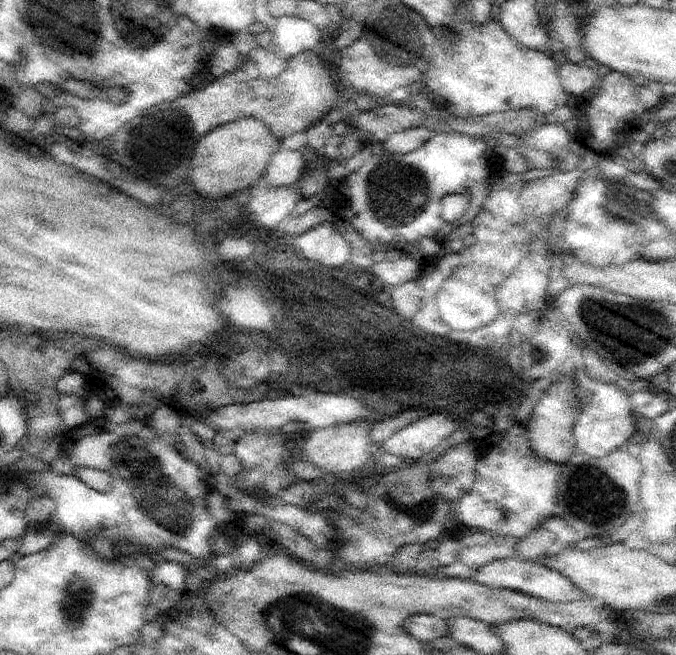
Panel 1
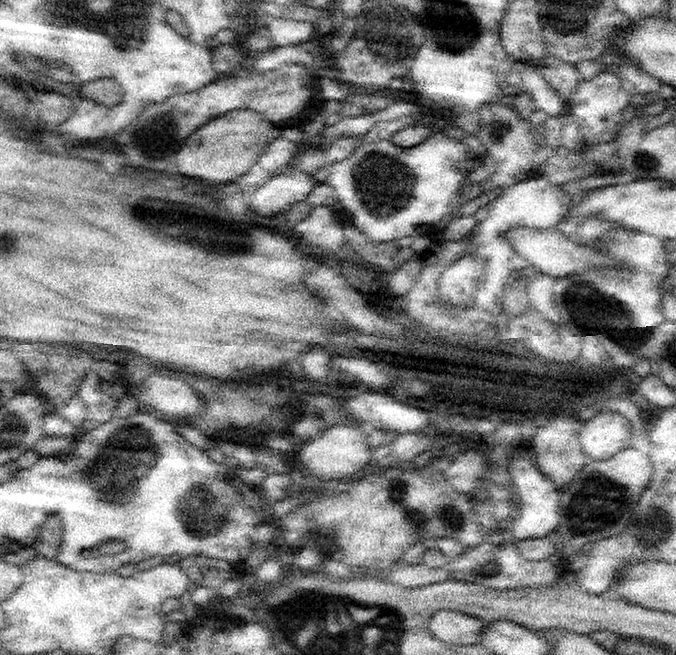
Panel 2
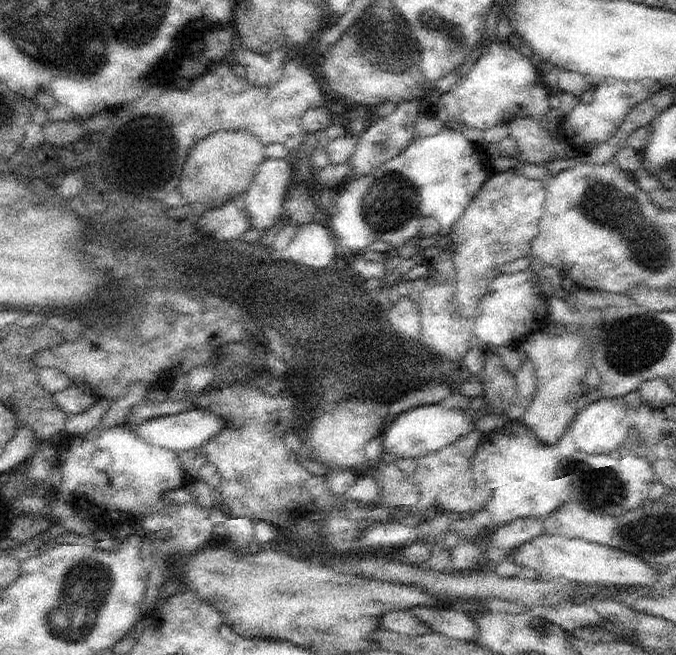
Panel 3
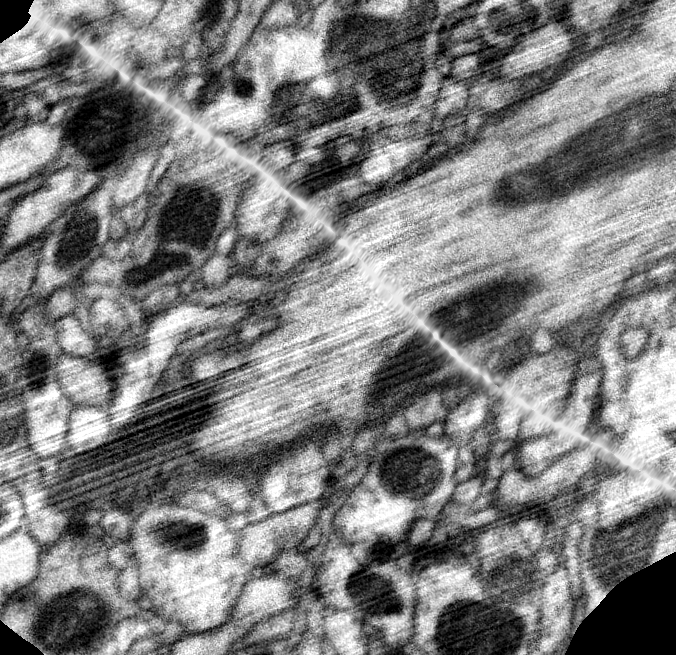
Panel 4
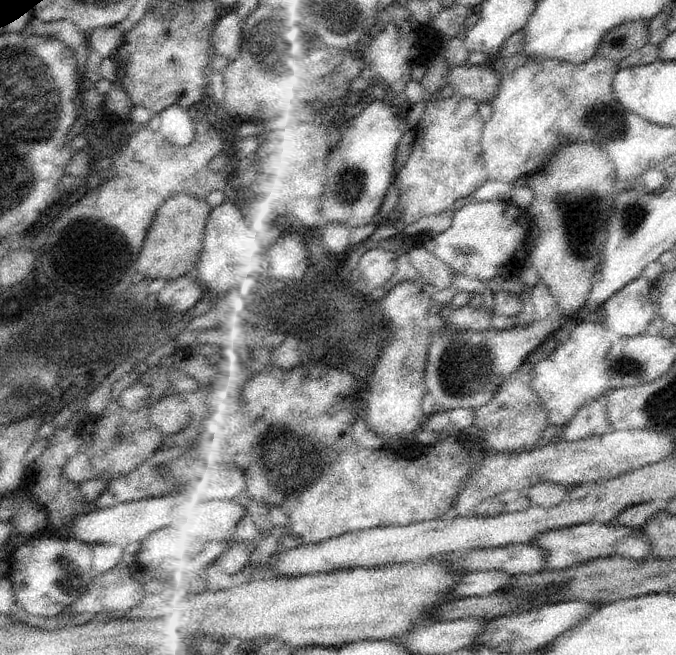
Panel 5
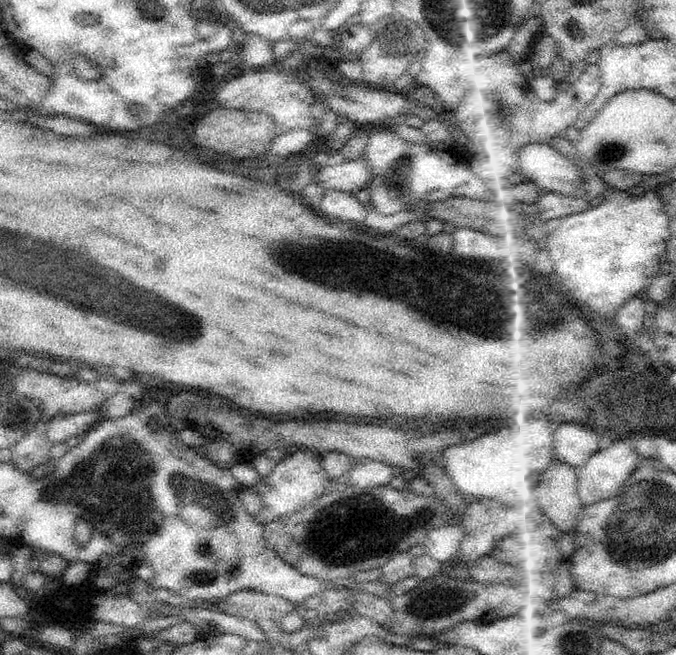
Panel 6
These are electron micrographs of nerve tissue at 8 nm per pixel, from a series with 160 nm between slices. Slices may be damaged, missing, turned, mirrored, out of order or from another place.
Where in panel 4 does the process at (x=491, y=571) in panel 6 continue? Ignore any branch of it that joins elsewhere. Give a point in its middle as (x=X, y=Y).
(x=190, y=206)

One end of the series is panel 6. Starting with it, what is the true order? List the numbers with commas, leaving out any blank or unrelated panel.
6, 4, 2, 1, 3, 5

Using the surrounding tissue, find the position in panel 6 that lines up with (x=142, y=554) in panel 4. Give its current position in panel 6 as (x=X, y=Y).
(x=637, y=310)

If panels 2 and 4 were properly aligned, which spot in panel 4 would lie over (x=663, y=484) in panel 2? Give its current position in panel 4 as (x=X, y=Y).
(x=10, y=448)

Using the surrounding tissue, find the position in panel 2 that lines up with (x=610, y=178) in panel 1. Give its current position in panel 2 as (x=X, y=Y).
(x=600, y=178)

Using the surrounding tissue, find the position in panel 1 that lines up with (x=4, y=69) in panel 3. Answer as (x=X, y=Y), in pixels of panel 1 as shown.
(x=12, y=67)

